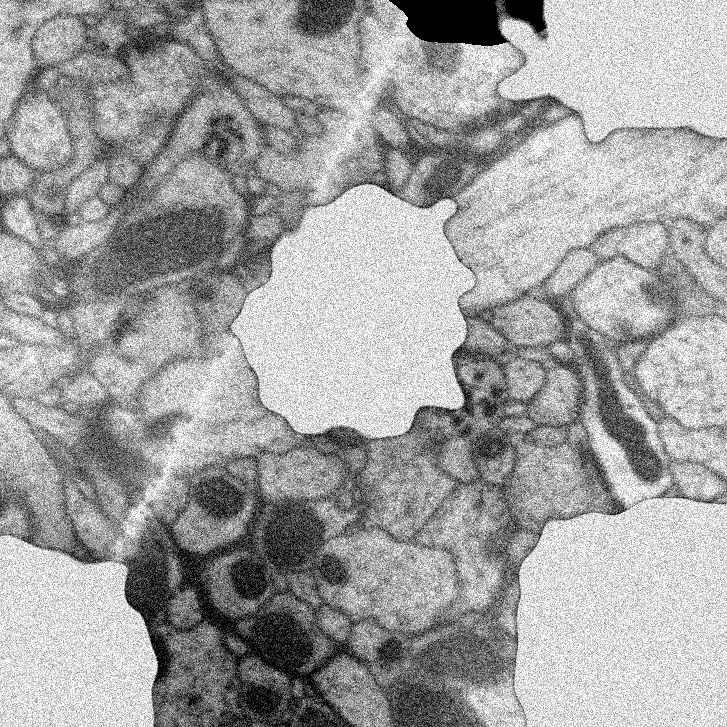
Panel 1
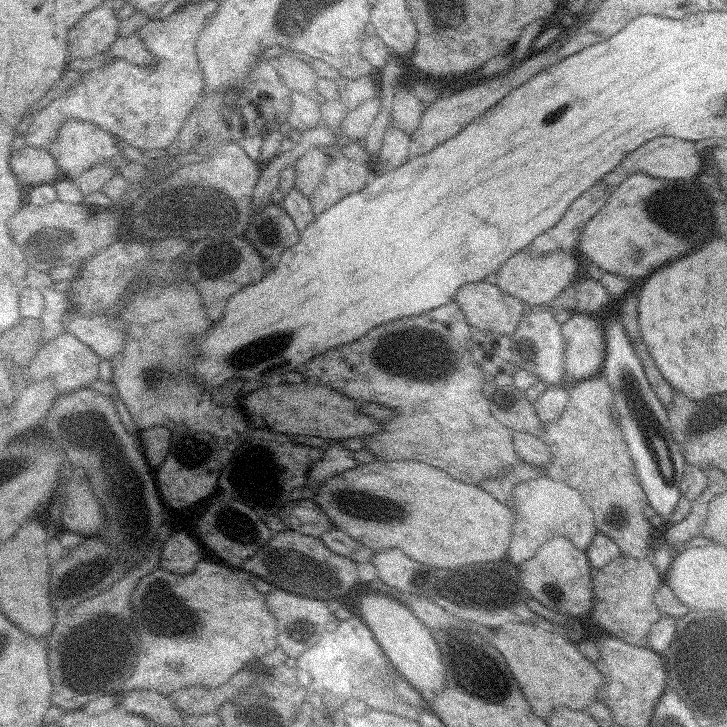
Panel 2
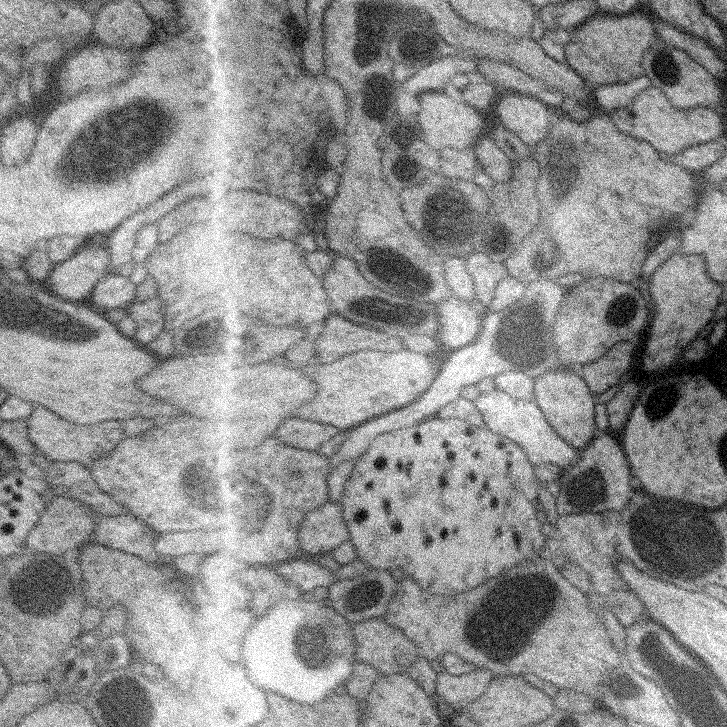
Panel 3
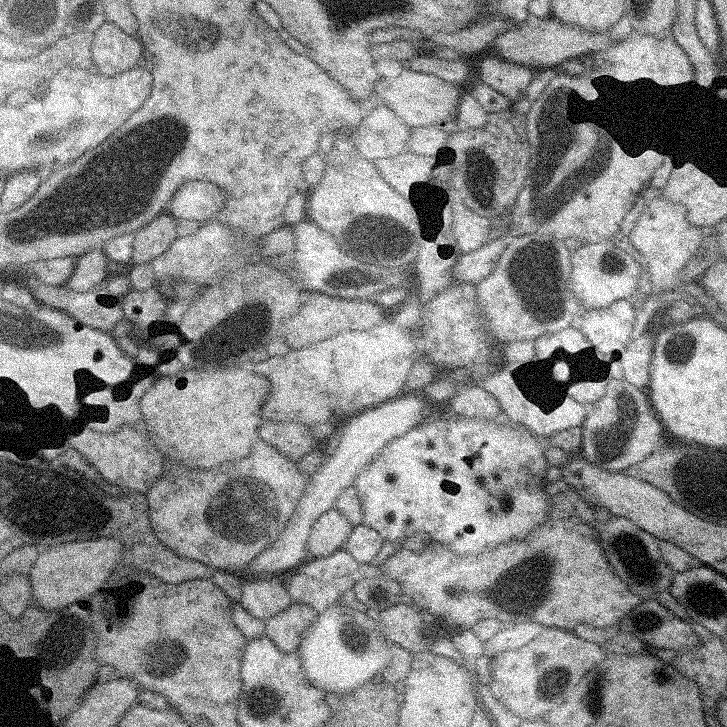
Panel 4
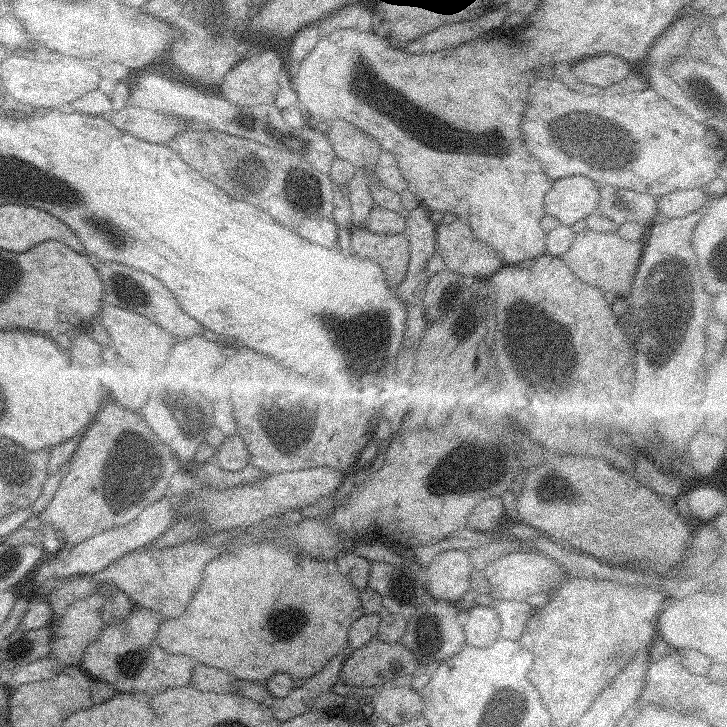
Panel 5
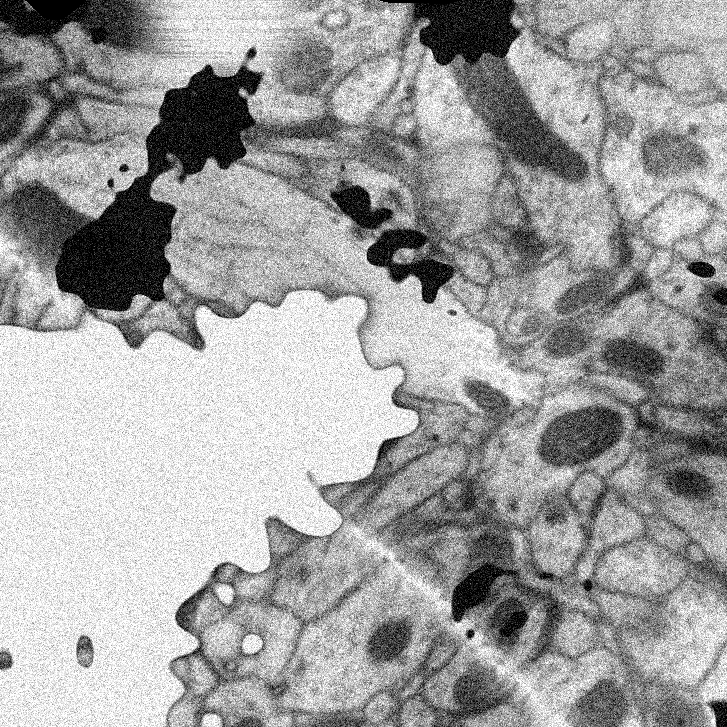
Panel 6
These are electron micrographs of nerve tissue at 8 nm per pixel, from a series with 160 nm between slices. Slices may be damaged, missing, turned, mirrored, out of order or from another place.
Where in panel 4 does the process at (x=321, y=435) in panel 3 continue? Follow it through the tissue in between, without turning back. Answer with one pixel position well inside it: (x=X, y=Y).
(x=293, y=441)

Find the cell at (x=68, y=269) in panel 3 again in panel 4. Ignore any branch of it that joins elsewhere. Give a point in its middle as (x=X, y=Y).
(x=91, y=268)

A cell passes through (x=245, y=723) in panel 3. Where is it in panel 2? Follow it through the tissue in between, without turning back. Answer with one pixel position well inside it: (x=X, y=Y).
(x=207, y=622)

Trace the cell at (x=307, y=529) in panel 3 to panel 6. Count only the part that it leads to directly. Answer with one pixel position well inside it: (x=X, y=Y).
(x=557, y=538)

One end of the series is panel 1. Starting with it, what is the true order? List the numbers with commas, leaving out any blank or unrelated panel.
1, 2, 6, 5, 4, 3

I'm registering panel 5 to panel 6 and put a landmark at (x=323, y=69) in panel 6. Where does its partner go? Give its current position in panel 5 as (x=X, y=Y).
(x=231, y=45)

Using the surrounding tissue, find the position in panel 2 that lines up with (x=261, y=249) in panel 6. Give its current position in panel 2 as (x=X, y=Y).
(x=503, y=186)

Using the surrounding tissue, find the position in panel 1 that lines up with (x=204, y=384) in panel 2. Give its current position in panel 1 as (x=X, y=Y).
(x=227, y=445)

